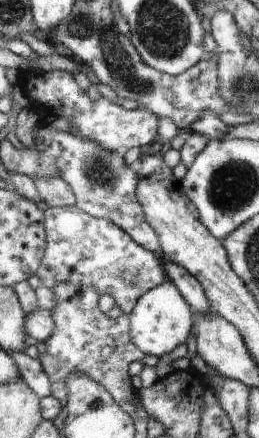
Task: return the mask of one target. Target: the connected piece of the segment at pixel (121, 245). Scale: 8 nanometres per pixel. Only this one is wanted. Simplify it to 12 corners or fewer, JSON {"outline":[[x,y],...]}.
{"outline":[[78,206],[46,211],[38,276],[131,315],[163,258]]}

